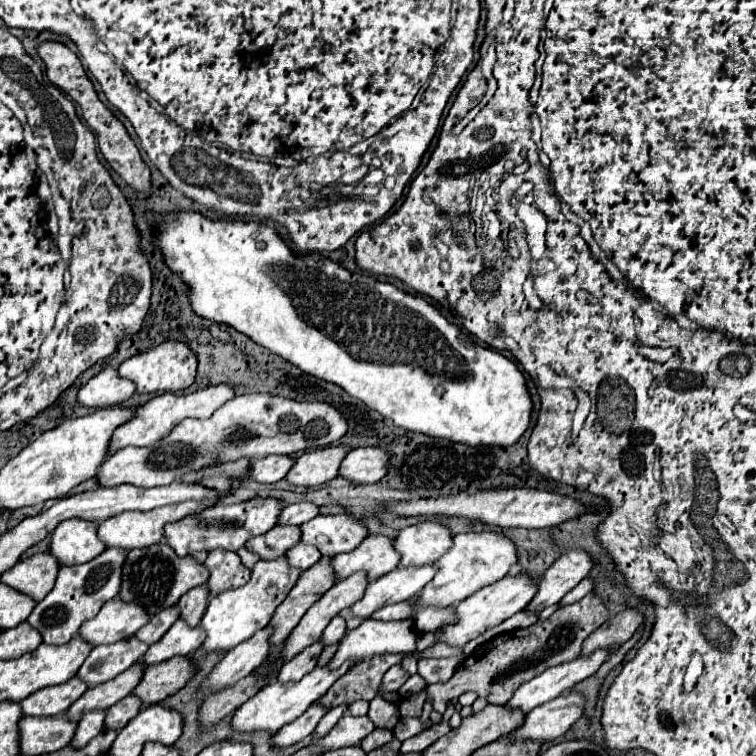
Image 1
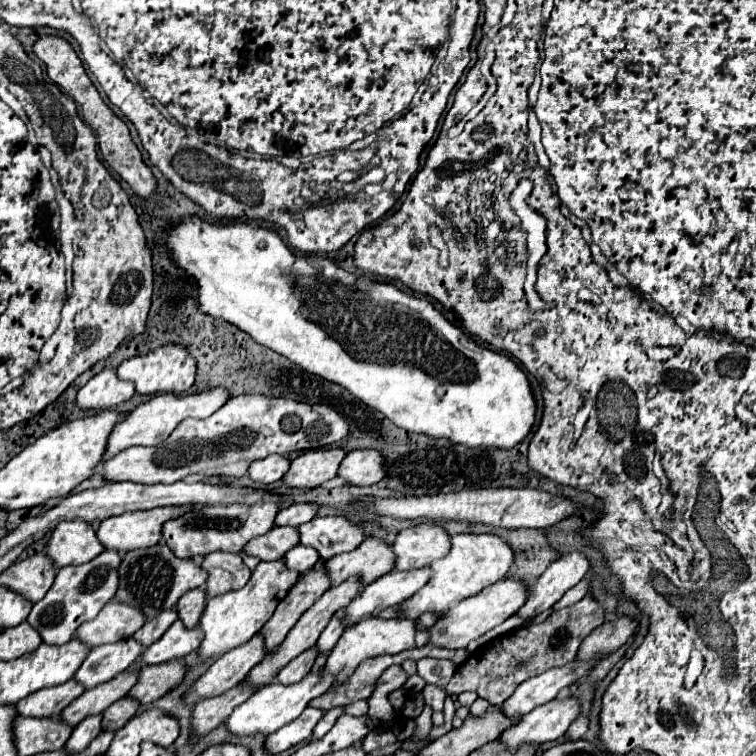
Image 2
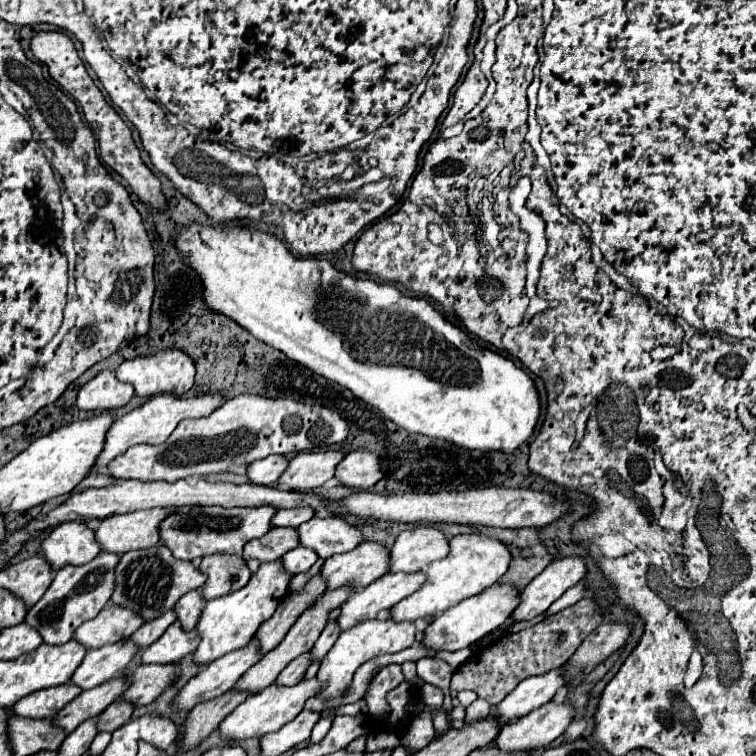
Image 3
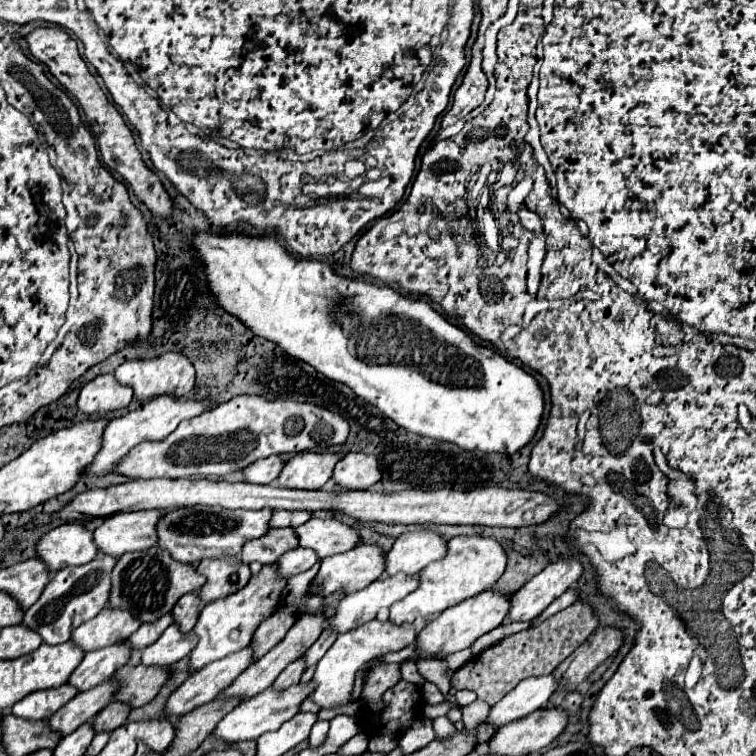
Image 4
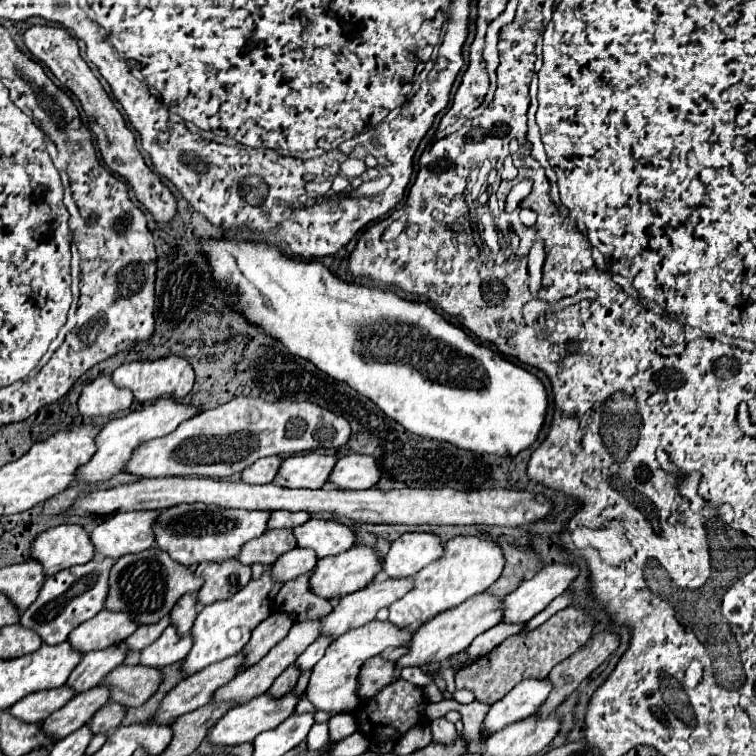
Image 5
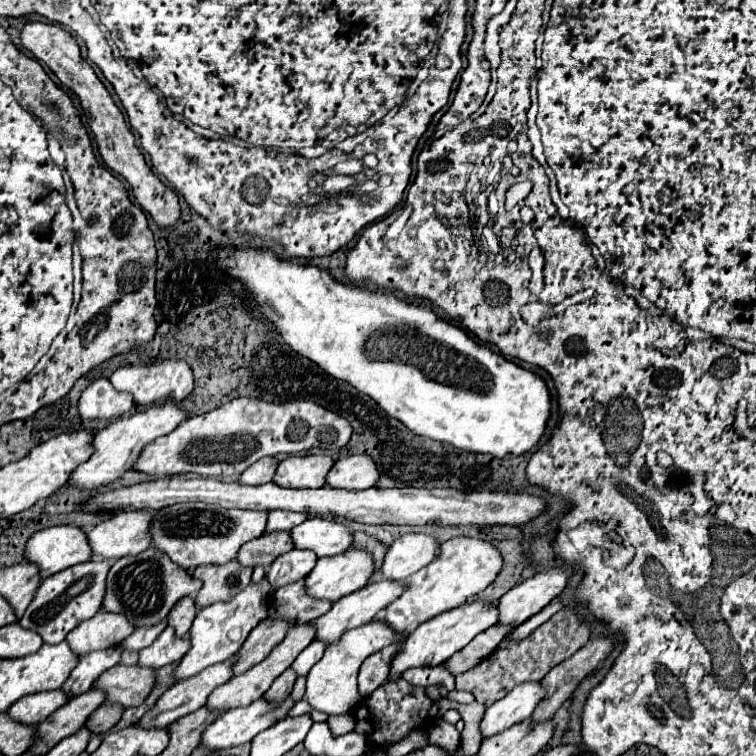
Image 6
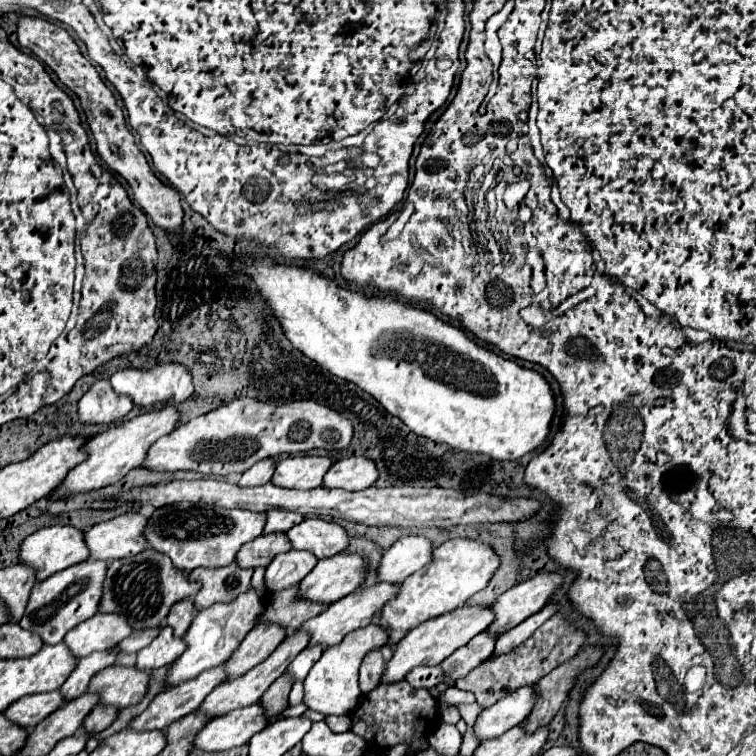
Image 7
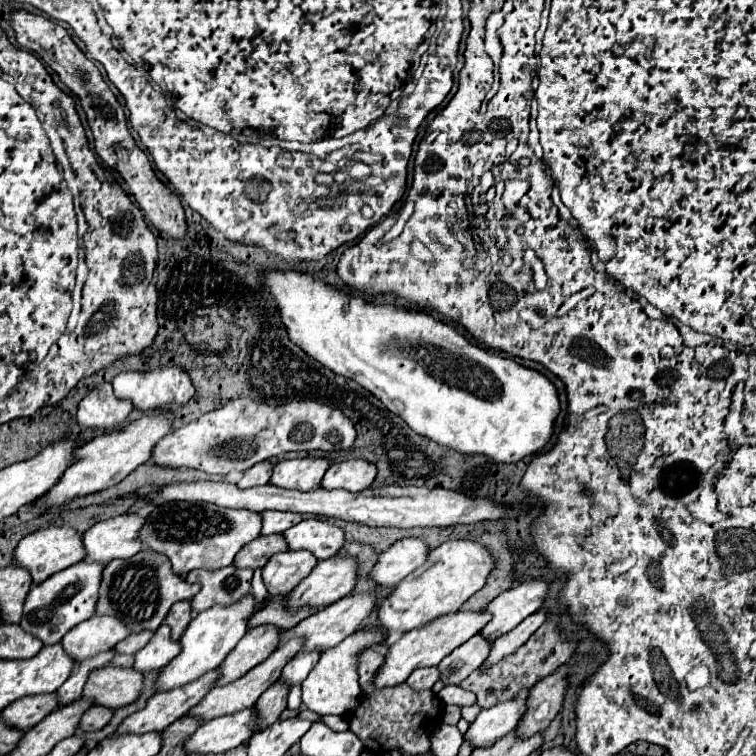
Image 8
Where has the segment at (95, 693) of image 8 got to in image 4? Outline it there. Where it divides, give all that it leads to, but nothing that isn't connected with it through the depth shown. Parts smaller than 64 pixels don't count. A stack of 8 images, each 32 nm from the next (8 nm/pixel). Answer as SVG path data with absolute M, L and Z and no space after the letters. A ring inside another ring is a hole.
M124 666L114 674L114 680L122 684L116 694L116 700L126 702L134 708L144 706L156 698L160 688L170 678L170 668L164 666Z

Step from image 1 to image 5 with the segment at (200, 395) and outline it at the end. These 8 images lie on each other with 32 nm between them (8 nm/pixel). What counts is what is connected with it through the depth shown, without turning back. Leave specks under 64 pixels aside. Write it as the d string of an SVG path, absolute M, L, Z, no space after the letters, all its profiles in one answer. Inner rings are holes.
M158 398L150 404L146 404L142 410L136 410L136 412L130 412L126 416L120 416L120 418L114 418L110 420L104 430L100 432L98 436L98 450L96 454L92 456L92 460L82 466L76 474L76 480L78 482L86 482L86 484L96 484L96 482L102 482L102 480L108 480L110 476L122 472L124 464L128 462L128 458L132 456L132 452L148 442L148 440L154 440L154 438L162 438L162 436L168 436L174 428L178 428L180 422L196 416L200 412L198 406L194 404L184 404L184 402L176 402L172 398Z

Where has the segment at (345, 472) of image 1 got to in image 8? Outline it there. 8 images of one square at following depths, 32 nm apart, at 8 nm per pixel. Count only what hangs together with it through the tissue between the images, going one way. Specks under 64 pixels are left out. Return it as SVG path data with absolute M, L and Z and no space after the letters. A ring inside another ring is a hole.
M350 458L338 464L332 464L328 468L322 480L322 488L326 490L344 488L350 492L358 492L370 486L374 478L376 478L376 466L372 462L366 462L362 458Z

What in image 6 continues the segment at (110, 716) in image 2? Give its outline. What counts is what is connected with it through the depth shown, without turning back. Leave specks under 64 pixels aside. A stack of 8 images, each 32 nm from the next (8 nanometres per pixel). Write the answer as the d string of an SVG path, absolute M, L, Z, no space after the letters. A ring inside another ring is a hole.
M102 704L86 722L86 728L92 732L92 734L104 734L108 732L112 726L118 724L118 720L122 718L122 712L124 708L122 706L116 706L116 704Z

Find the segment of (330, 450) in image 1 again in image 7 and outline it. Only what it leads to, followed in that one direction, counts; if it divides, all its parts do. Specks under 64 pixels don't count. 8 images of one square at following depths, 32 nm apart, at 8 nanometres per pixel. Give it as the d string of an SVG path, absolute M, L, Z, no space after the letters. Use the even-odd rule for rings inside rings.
M294 456L280 460L272 476L272 484L282 488L320 488L324 474L330 470L332 460L328 456Z

